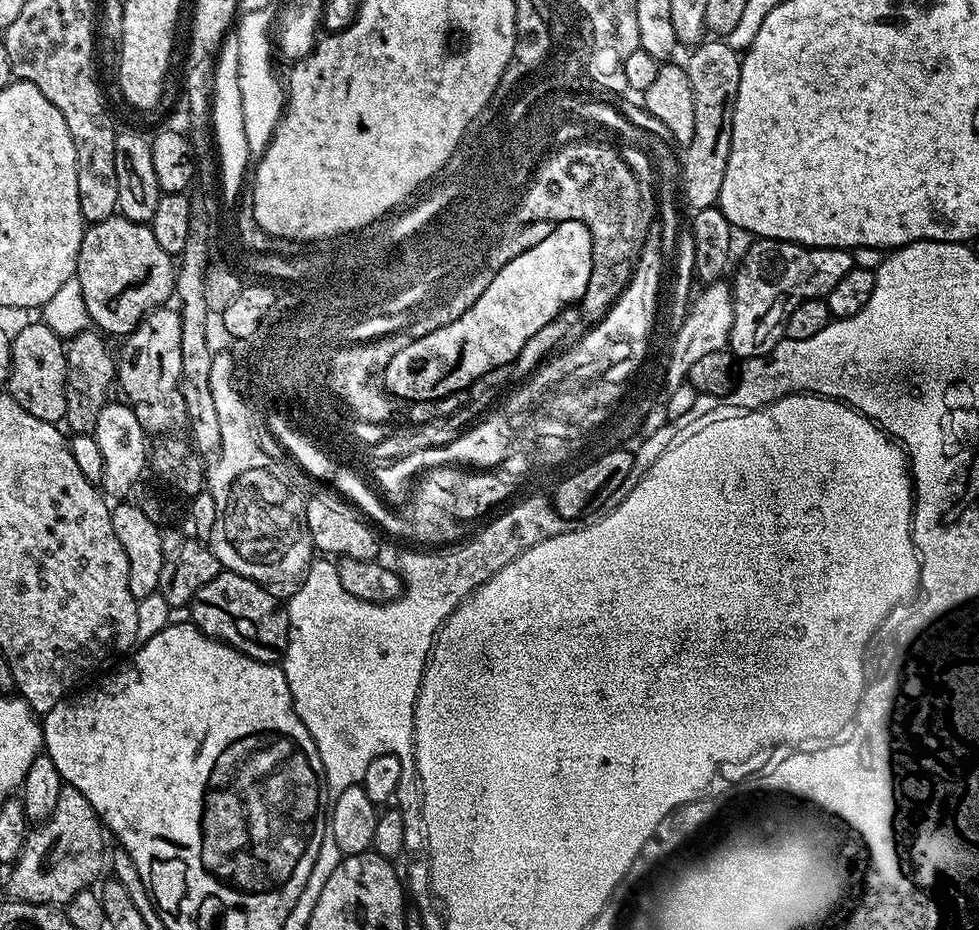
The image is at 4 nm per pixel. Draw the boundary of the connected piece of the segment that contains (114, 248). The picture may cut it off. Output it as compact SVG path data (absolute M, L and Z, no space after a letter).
M119 214L97 224L88 224L84 230L82 246L78 250L75 280L82 286L89 321L105 335L123 338L129 336L155 308L167 305L176 291L177 265L154 239L148 224L139 224Z

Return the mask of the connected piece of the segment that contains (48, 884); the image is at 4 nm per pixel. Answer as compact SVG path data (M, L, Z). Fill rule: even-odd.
M64 787L54 814L29 831L15 864L11 865L7 895L31 904L67 906L74 894L92 888L95 880L101 879L100 871L106 868L104 836L106 829L94 806L78 790Z

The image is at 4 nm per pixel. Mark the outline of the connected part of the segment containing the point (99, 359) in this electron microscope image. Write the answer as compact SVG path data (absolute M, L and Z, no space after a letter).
M85 330L71 337L67 341L64 353L66 354L66 414L63 423L69 424L76 434L88 434L96 427L98 414L102 414L105 404L109 403L108 391L114 388L114 381L117 379L116 366L117 357L108 349L107 339L94 330Z

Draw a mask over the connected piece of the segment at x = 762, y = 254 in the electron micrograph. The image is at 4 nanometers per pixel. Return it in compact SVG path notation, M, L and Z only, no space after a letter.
M756 238L744 252L744 261L736 268L736 277L730 280L734 320L730 326L728 348L733 356L746 361L752 356L764 356L779 340L785 339L784 323L798 306L807 300L827 298L835 284L854 267L852 253L846 248L808 248L805 244L791 244L788 240Z

